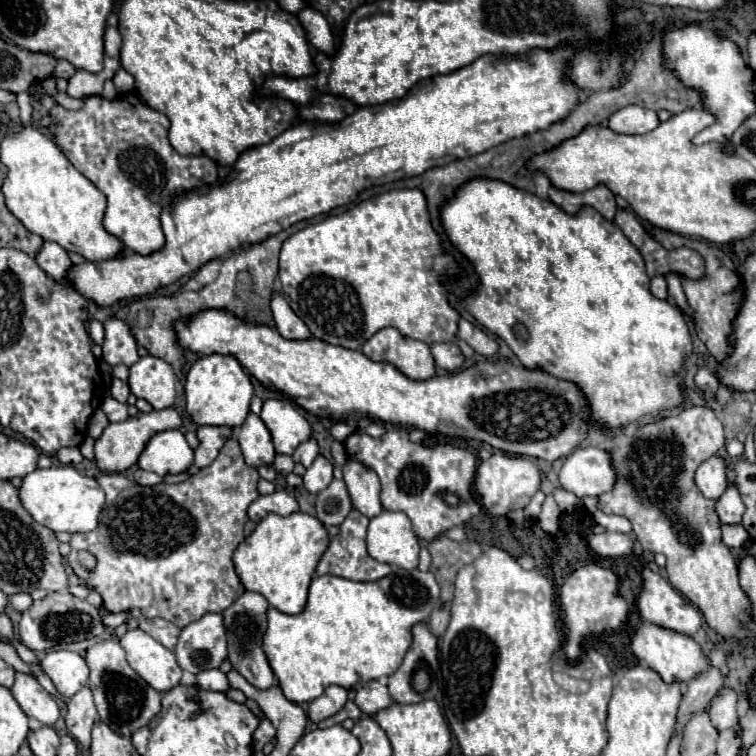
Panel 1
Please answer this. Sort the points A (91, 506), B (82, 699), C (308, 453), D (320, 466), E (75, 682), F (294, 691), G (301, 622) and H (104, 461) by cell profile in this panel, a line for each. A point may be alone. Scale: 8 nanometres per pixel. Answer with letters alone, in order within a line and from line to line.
A
B
C
D
E
F G
H

